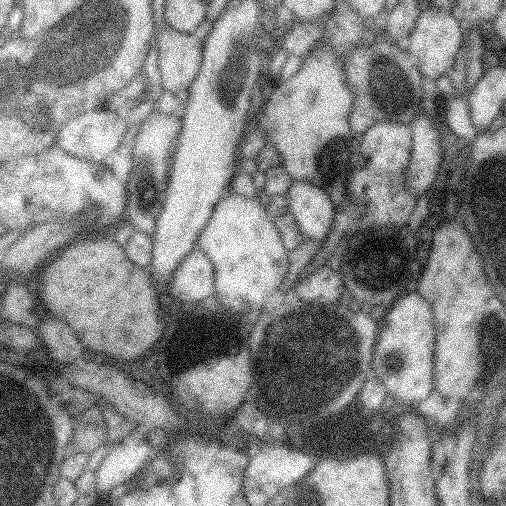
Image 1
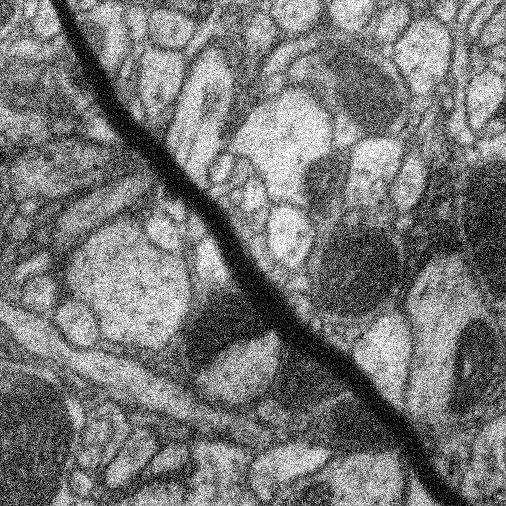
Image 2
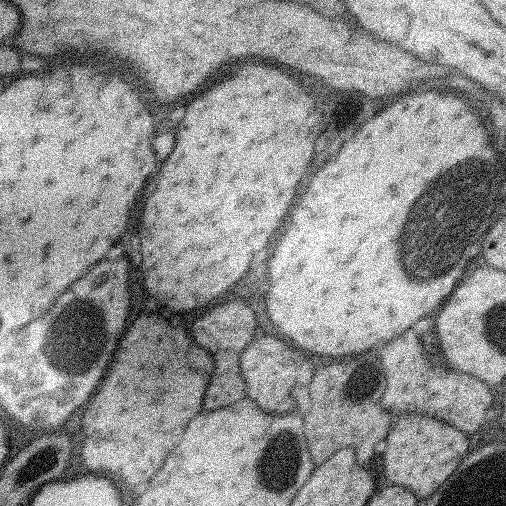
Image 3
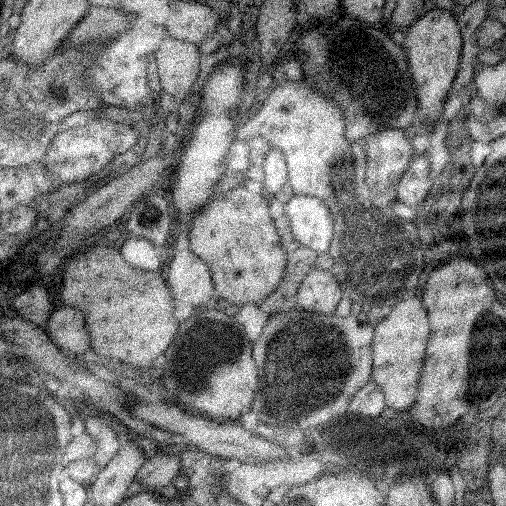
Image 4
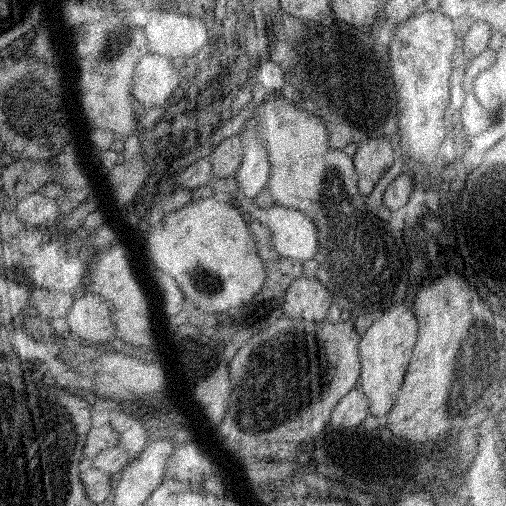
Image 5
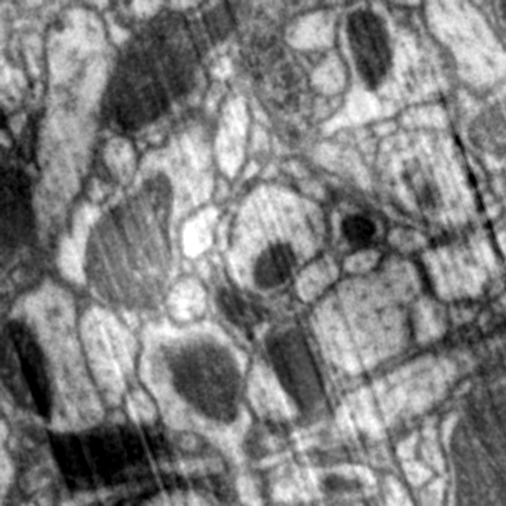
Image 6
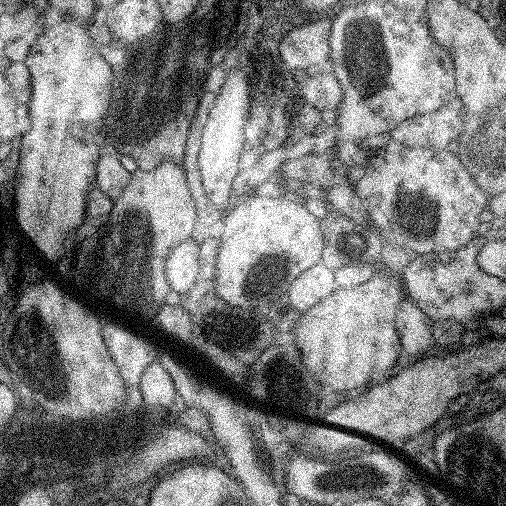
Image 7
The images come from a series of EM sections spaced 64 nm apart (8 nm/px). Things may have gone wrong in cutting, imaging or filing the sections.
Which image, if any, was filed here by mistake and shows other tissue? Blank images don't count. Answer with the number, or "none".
3

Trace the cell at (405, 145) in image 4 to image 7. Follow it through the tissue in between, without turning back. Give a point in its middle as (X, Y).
(110, 175)

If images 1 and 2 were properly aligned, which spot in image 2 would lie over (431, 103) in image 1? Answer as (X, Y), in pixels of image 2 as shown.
(421, 111)

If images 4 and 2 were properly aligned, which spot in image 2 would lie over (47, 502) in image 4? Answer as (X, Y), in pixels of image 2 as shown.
(59, 492)

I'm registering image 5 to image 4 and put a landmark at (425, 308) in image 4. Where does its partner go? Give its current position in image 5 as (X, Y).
(414, 313)

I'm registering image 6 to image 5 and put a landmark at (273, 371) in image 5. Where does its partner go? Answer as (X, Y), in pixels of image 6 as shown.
(214, 363)

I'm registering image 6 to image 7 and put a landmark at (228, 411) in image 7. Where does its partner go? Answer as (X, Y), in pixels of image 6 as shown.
(213, 434)

